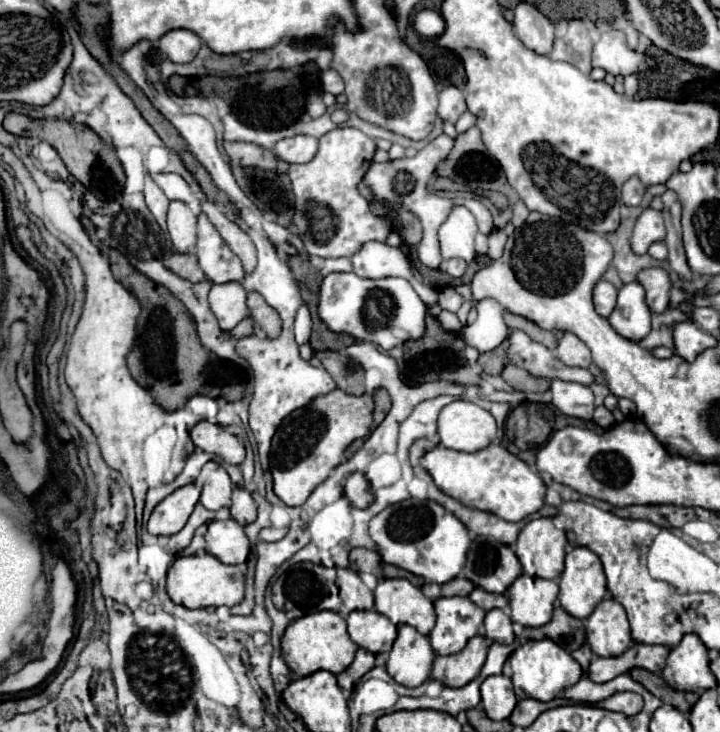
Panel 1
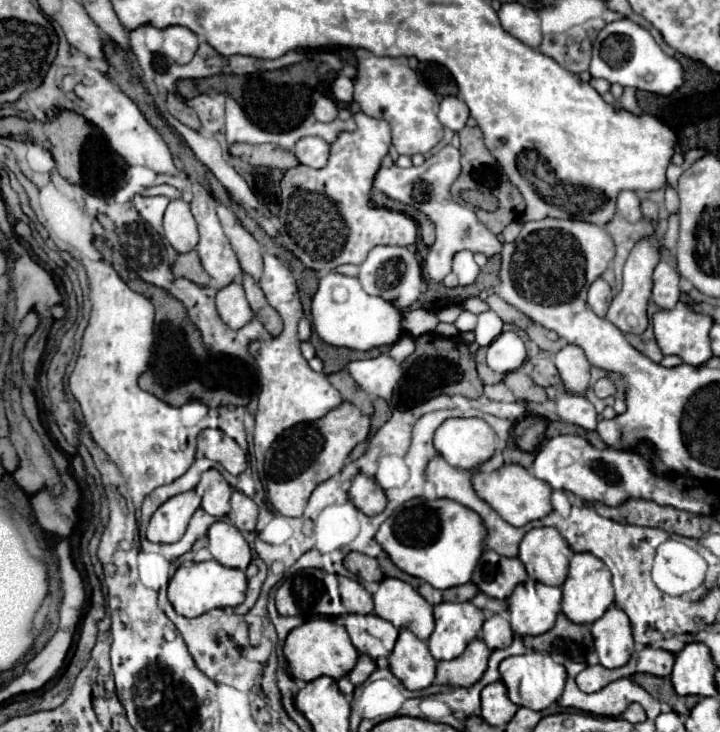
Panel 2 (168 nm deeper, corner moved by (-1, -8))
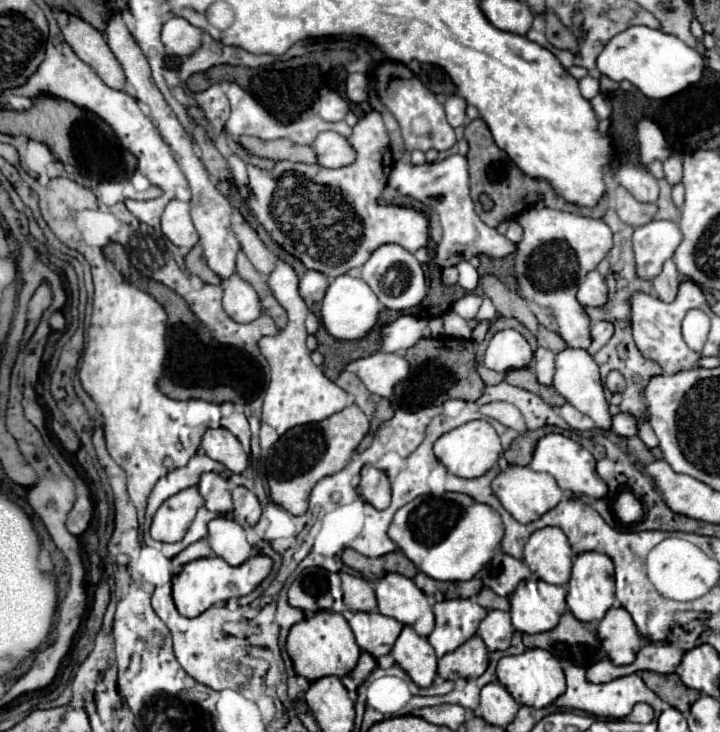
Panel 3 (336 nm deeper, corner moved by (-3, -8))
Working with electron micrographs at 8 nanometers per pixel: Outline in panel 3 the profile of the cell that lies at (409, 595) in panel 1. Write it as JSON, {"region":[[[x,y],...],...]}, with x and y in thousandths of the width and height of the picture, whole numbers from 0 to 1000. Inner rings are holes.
{"region":[[[536,783],[522,802],[525,835],[547,843],[561,854],[592,870],[603,859],[603,837],[592,813],[575,799],[572,791],[556,783]]]}

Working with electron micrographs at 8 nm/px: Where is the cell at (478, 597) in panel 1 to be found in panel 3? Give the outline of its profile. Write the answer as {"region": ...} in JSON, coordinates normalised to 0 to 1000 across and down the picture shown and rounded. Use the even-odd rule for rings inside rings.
{"region":[[[669,805],[661,816],[658,816],[658,821],[664,824],[664,827],[669,827],[672,832],[694,832],[694,835],[706,835],[708,832],[708,821],[703,818],[703,816],[692,816],[683,805]]]}

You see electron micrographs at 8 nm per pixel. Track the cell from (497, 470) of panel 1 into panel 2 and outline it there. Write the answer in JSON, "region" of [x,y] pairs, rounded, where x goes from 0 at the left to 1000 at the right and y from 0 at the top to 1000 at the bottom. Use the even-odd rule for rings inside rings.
{"region":[[[717,633],[697,635],[689,643],[661,643],[661,646],[656,646],[656,668],[703,714],[708,714],[714,720],[725,720],[725,717],[736,714],[736,712],[758,706],[767,698],[767,690],[764,690],[767,665],[758,657],[750,657],[742,649],[736,649],[728,638],[722,638]]]}

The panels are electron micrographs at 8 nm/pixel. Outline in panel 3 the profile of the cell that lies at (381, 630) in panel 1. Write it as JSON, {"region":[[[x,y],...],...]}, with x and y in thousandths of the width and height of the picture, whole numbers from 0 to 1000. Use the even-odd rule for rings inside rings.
{"region":[[[478,835],[478,840],[494,867],[497,884],[522,900],[528,895],[539,895],[544,889],[547,876],[553,873],[553,867],[561,857],[547,843],[536,843],[525,835],[517,835],[517,837]]]}

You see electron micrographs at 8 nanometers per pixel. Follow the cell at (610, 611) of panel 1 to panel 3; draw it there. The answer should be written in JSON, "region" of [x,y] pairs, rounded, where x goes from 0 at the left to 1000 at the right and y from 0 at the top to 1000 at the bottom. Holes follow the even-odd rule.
{"region":[[[850,829],[831,851],[831,867],[853,908],[875,908],[881,903],[889,887],[889,865],[869,832]]]}

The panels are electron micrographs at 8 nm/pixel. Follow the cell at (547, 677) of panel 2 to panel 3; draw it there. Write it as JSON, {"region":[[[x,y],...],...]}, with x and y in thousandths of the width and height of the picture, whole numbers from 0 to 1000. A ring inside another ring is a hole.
{"region":[[[731,887],[722,895],[697,898],[689,911],[692,930],[706,941],[706,947],[722,960],[733,966],[758,966],[767,958],[772,958],[786,944],[783,917],[778,911],[778,903],[758,887]]]}

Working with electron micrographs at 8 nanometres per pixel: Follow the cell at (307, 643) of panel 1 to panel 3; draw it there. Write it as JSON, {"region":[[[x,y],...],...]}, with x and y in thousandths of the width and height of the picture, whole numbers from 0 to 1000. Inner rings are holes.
{"region":[[[444,835],[431,846],[422,846],[414,854],[408,854],[397,876],[397,889],[408,906],[411,919],[425,925],[428,930],[439,930],[453,922],[481,925],[500,898],[500,887],[492,876],[492,865],[483,848],[472,837],[461,835]]]}

